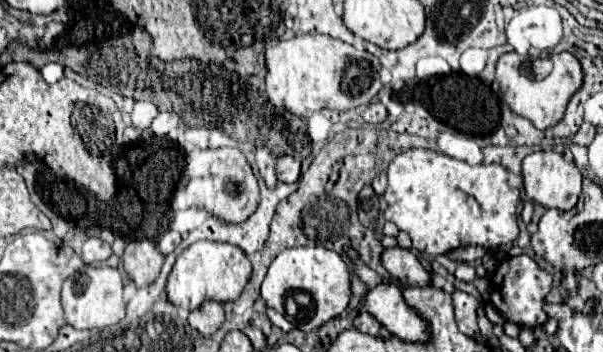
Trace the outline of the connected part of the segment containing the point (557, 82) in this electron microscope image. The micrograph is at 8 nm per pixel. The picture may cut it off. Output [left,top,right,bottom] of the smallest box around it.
[497,52,583,130]

